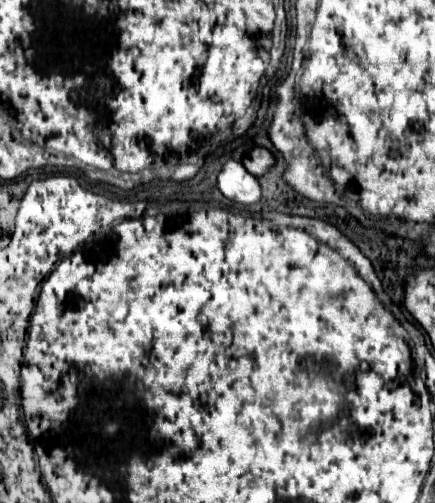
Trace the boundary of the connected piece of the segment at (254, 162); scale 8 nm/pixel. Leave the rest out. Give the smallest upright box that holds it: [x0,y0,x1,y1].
[242,148,276,176]

